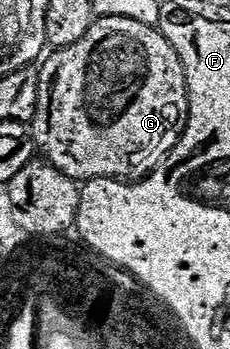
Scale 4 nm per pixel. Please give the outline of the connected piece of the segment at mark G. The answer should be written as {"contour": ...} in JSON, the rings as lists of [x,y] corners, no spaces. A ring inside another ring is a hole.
{"contour":[[[99,17],[92,22],[91,28],[76,44],[69,45],[63,50],[56,50],[52,55],[52,59],[44,67],[41,67],[44,76],[54,75],[51,79],[53,83],[51,101],[47,103],[45,99],[40,100],[33,120],[33,128],[35,127],[35,133],[33,129],[33,140],[41,155],[43,153],[42,158],[52,167],[76,181],[86,181],[88,179],[127,181],[132,177],[143,177],[154,171],[155,166],[163,162],[164,157],[177,145],[179,133],[187,113],[187,78],[183,72],[181,61],[177,57],[173,45],[169,45],[167,38],[155,27],[145,25],[141,21],[133,21],[125,17]]]}

